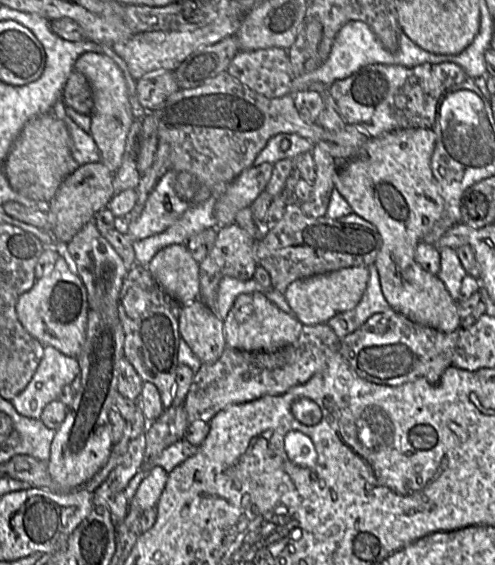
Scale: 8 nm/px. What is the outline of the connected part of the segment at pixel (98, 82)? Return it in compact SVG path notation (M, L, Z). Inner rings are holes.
M85 52L80 55L74 68L82 73L90 84L93 98L93 109L90 115L91 136L99 149L101 162L115 173L122 164L127 136L135 120L124 75L112 59L96 52Z

